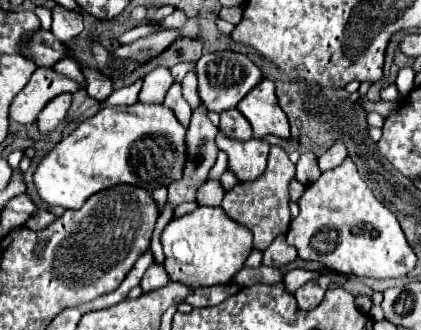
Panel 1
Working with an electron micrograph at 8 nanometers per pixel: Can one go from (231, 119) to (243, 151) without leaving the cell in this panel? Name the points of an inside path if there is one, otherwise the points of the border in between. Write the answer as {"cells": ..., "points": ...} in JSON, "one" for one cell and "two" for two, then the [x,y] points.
{"cells":"two","points":[[219,131],[222,134],[225,134],[228,138],[234,140],[246,141],[250,140],[250,138],[253,137]]}

